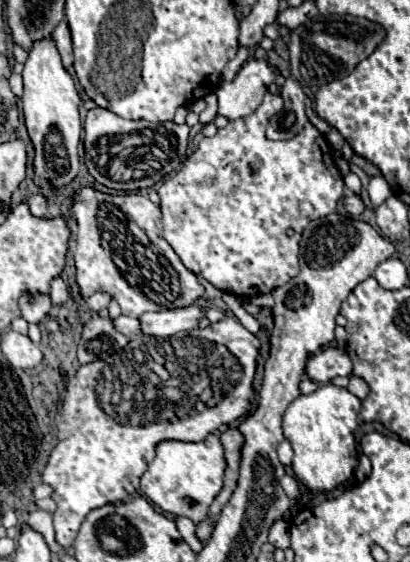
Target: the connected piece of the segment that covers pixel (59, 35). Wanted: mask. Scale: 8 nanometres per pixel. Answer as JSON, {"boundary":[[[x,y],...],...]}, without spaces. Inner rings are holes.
{"boundary":[[[59,23],[53,31],[53,41],[57,45],[57,51],[61,55],[61,61],[63,61],[63,67],[65,69],[71,69],[73,65],[73,49],[71,49],[71,33],[69,33],[69,27],[67,23]]]}

